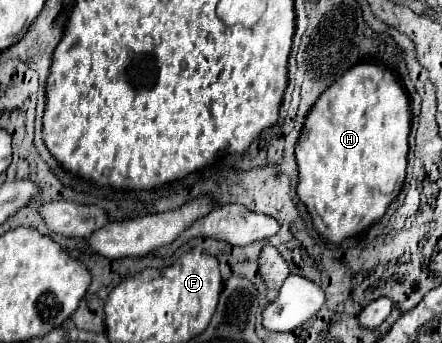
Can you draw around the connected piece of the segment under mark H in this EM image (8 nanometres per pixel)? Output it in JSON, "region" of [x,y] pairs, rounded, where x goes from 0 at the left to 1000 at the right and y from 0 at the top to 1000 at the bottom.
{"region":[[[817,181],[790,198],[722,280],[722,303],[704,315],[686,362],[667,455],[676,490],[672,571],[695,601],[713,671],[744,706],[771,706],[848,653],[898,577],[916,525],[921,443],[930,385],[930,303],[903,227],[867,187]]]}

